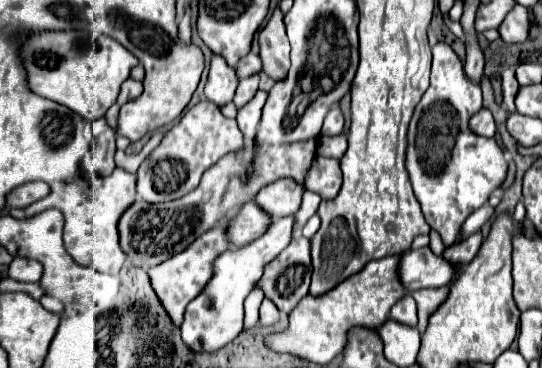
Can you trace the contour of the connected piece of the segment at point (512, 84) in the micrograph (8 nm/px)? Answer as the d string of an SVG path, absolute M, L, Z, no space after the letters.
M515 70L501 72L501 80L503 80L503 102L507 104L507 110L513 114L513 112L517 112L515 98L519 92L519 82L515 78Z

